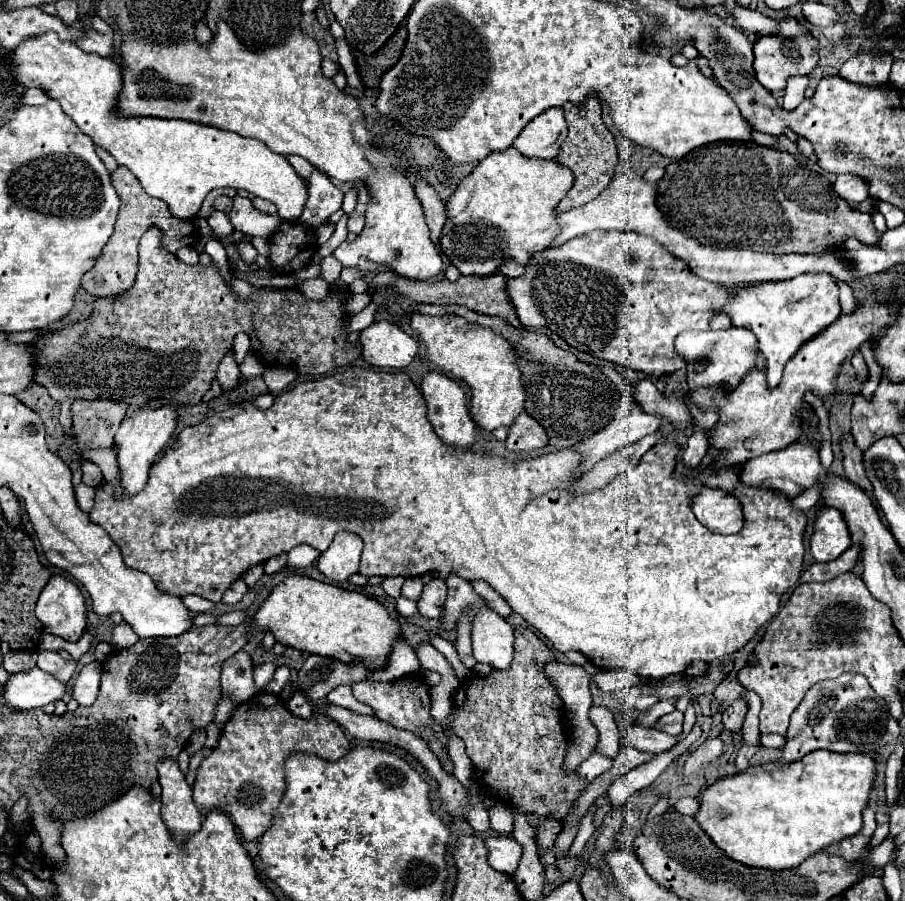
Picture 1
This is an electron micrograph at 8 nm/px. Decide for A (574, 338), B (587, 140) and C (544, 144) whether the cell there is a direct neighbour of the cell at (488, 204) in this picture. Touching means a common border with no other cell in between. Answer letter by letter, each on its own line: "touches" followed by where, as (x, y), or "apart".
A: touches (535, 253)
B: touches (569, 187)
C: touches (529, 157)

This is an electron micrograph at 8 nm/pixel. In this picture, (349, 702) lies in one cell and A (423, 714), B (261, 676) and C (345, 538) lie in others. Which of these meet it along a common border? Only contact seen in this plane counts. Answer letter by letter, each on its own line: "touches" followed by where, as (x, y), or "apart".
A: touches (360, 701)
B: apart
C: apart

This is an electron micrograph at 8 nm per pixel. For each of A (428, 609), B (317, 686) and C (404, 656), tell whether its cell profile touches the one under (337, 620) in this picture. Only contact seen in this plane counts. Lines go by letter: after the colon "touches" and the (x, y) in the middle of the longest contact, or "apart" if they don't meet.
A: apart
B: touches (343, 661)
C: touches (388, 655)

